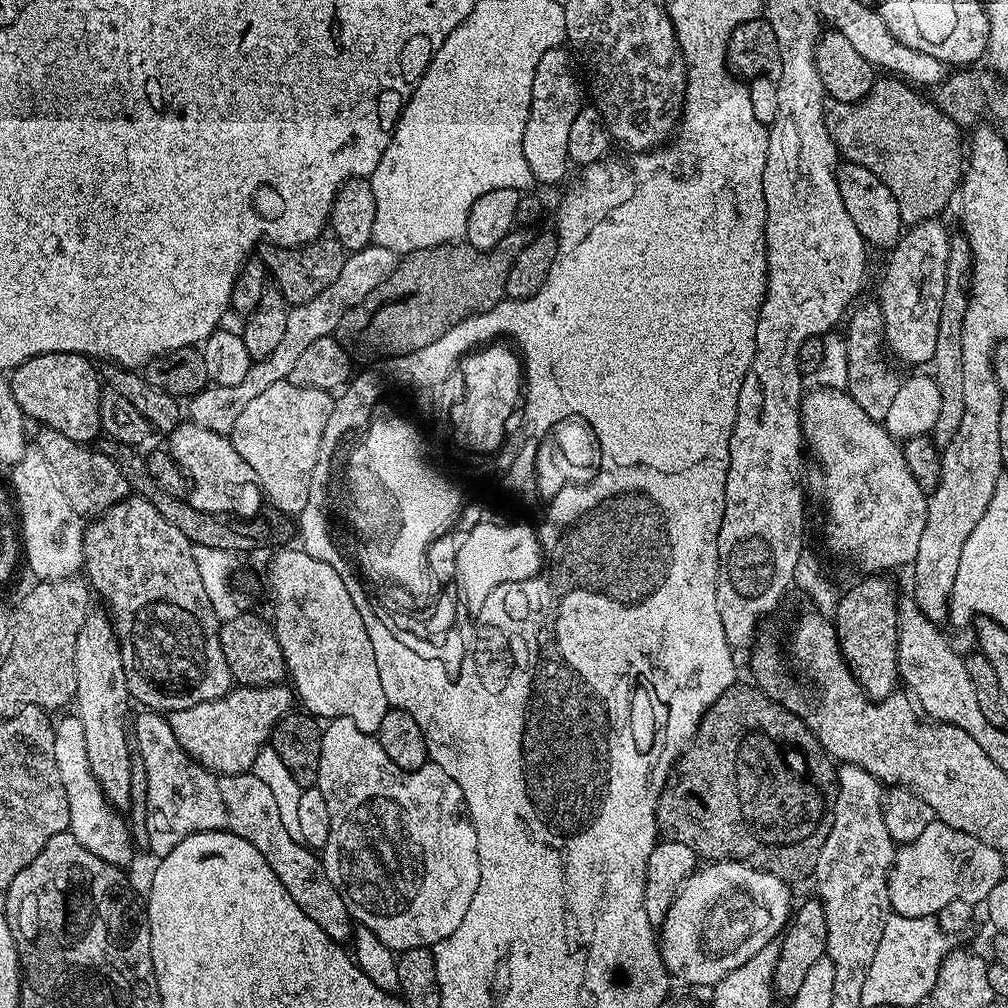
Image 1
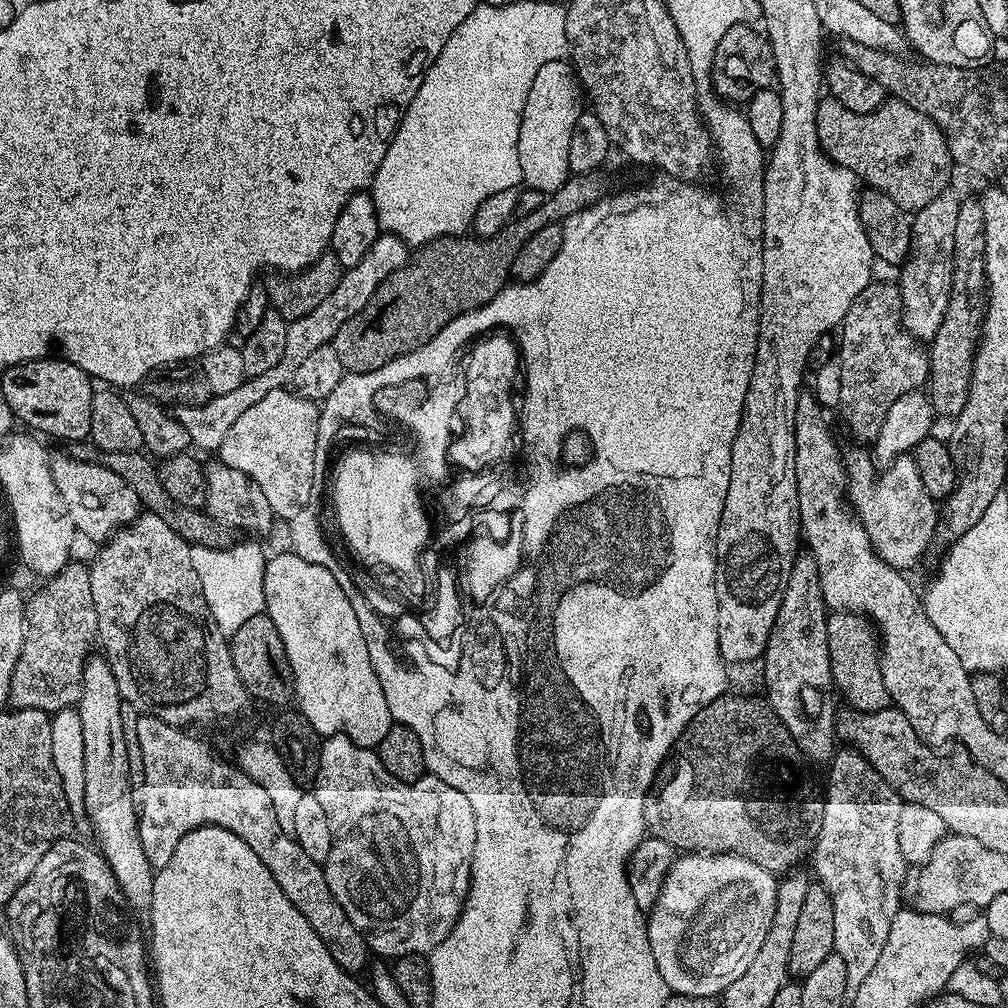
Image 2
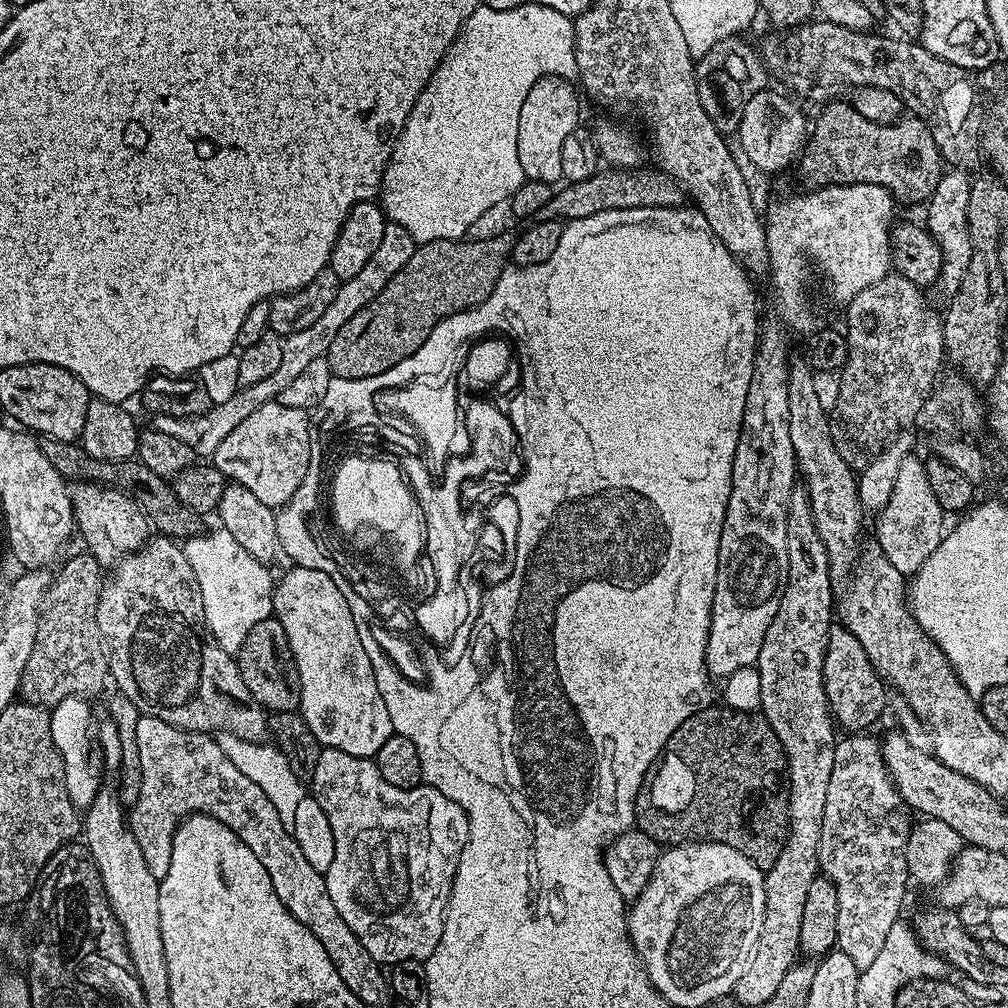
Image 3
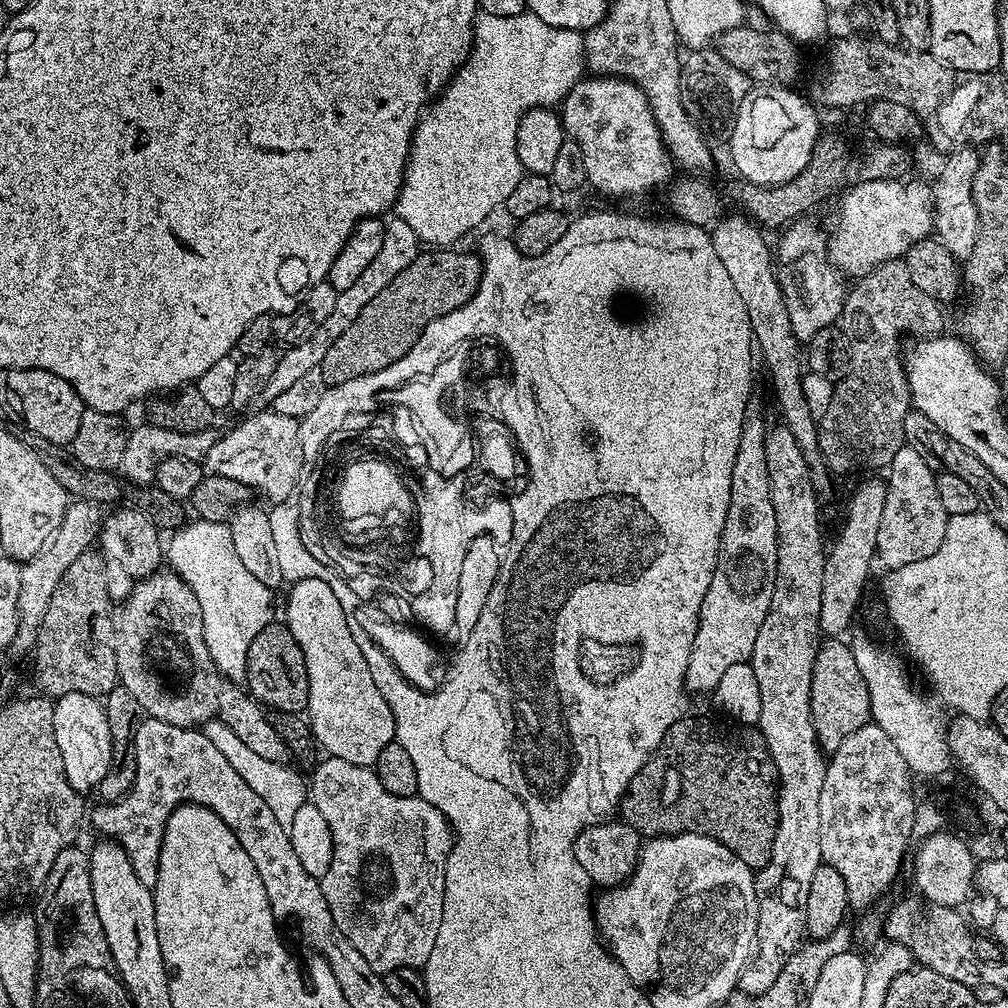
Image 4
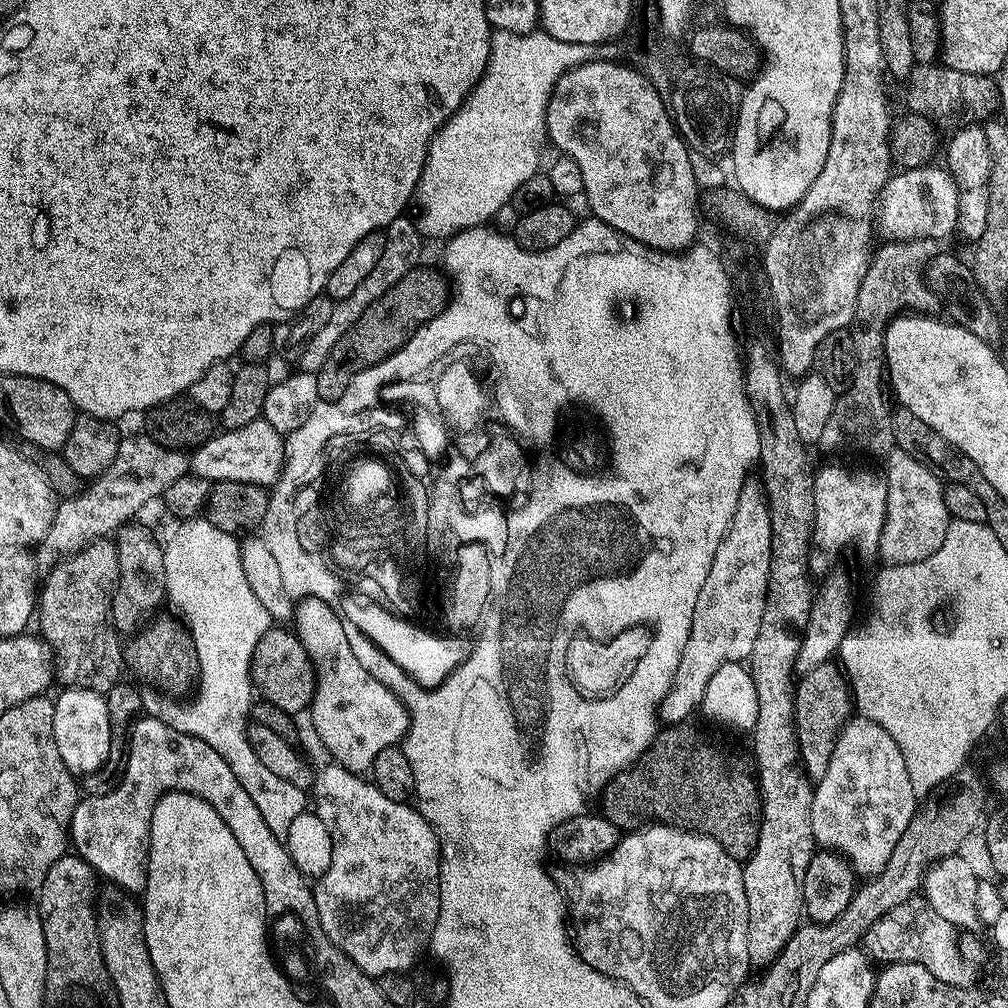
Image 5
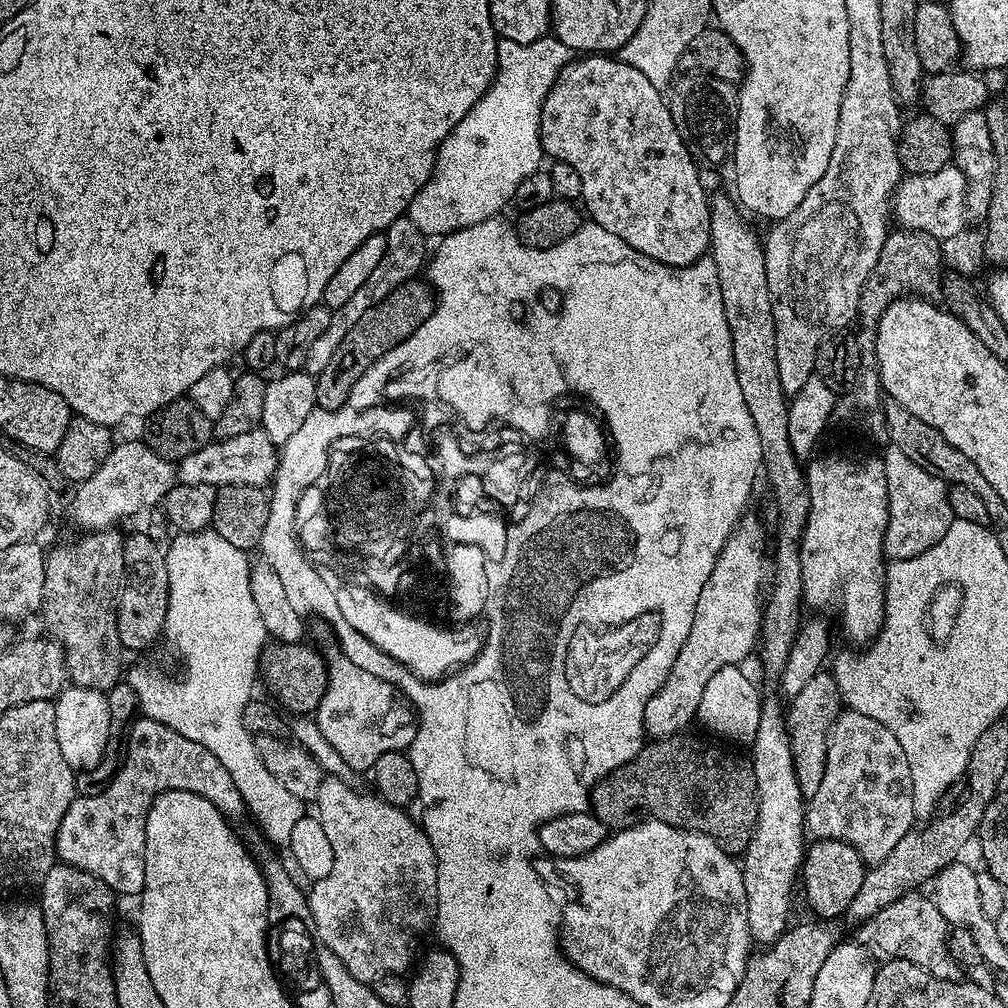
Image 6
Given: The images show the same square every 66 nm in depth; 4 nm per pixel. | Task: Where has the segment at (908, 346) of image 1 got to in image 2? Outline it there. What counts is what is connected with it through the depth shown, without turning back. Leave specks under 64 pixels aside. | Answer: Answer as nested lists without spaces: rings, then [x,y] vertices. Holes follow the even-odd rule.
[[[945,190],[934,198],[934,202],[926,202],[920,212],[915,213],[912,220],[912,248],[914,251],[904,261],[899,269],[900,280],[898,287],[902,297],[902,319],[908,335],[914,340],[931,342],[934,334],[938,334],[938,326],[942,326],[942,314],[946,314],[948,295],[952,289],[952,265],[954,263],[950,253],[954,246],[954,226],[958,223],[958,210],[961,206],[959,199],[951,196],[951,191]]]

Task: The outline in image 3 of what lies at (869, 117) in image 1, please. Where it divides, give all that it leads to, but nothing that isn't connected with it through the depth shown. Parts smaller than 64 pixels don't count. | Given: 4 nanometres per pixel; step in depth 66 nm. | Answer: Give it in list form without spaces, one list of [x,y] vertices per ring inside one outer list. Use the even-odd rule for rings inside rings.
[[[837,98],[831,102],[825,103],[824,108],[816,116],[816,121],[811,121],[810,124],[810,135],[807,137],[806,143],[802,149],[802,159],[799,161],[800,170],[804,174],[805,185],[808,186],[827,186],[830,184],[877,184],[882,186],[886,191],[891,192],[893,197],[897,201],[905,200],[908,204],[916,204],[919,202],[927,201],[928,197],[931,196],[934,186],[938,186],[940,177],[942,175],[942,159],[938,146],[935,145],[932,133],[928,129],[927,125],[917,116],[911,114],[901,115],[899,120],[892,121],[891,124],[879,124],[878,122],[870,122],[866,118],[862,118],[862,114],[858,114],[854,111],[851,103],[845,102],[843,99]]]

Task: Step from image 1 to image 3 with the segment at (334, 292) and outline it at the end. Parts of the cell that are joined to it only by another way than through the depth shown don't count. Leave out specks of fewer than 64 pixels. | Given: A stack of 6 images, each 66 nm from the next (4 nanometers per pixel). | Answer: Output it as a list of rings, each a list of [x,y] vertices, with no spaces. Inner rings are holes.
[[[389,222],[382,234],[382,243],[378,250],[374,250],[374,258],[370,258],[370,262],[366,262],[366,266],[362,266],[361,272],[354,274],[354,278],[341,283],[338,295],[334,297],[334,302],[330,302],[330,307],[324,311],[322,318],[318,318],[314,326],[298,330],[298,334],[283,337],[282,362],[278,365],[278,370],[274,370],[274,374],[262,378],[262,382],[254,382],[254,386],[241,388],[234,394],[234,398],[215,405],[206,414],[195,418],[169,419],[166,431],[189,444],[197,457],[211,457],[222,438],[226,438],[226,434],[230,434],[234,426],[239,426],[245,418],[250,418],[250,414],[254,414],[258,406],[273,403],[282,394],[282,390],[286,390],[286,386],[290,386],[290,382],[294,382],[294,378],[298,378],[298,374],[302,374],[302,370],[310,366],[310,362],[321,359],[327,353],[330,342],[334,342],[334,334],[338,334],[338,330],[342,330],[342,326],[346,326],[346,322],[350,322],[350,318],[354,318],[358,310],[369,304],[380,293],[382,286],[386,286],[386,282],[390,282],[390,278],[394,278],[394,274],[398,274],[398,270],[402,270],[406,262],[410,262],[417,247],[416,240],[410,238],[410,234],[402,230],[402,226]]]

